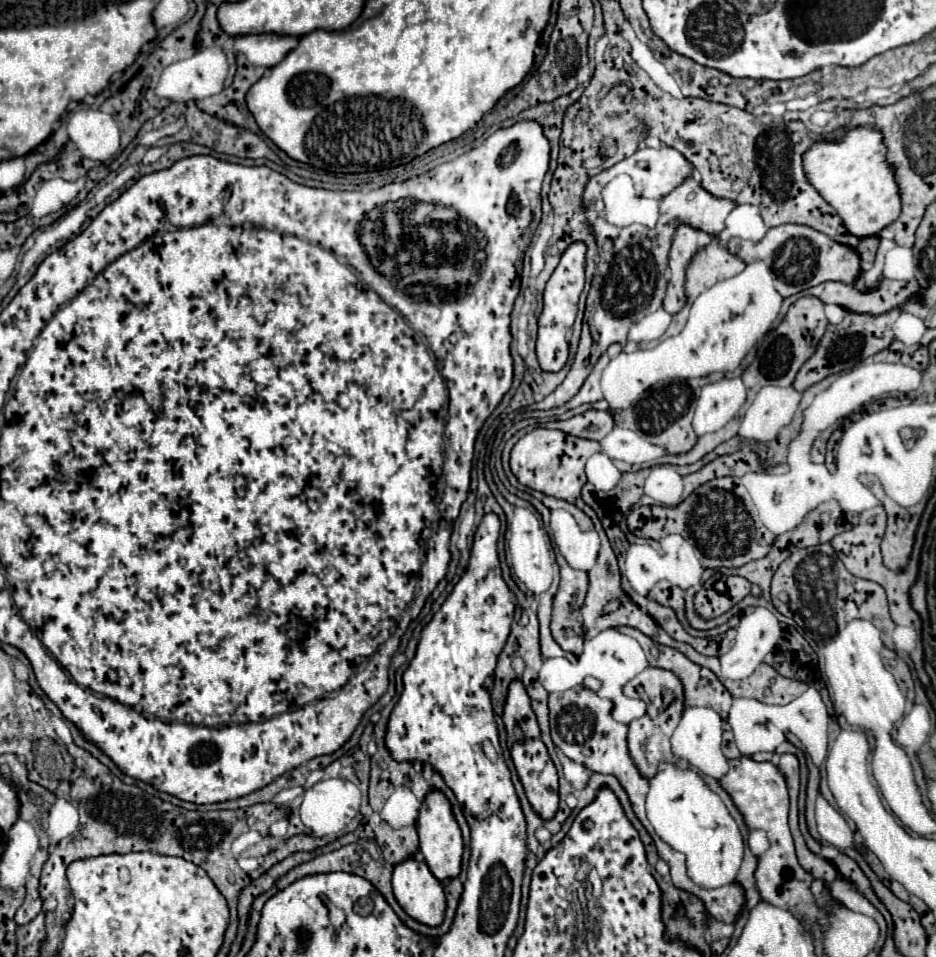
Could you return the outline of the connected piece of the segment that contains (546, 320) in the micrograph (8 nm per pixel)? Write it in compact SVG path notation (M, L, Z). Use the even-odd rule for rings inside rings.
M575 240L563 252L559 266L555 268L553 276L545 286L545 306L539 316L539 334L537 334L537 358L545 372L559 372L567 362L567 354L569 354L567 332L575 322L579 294L583 292L585 286L585 252L587 252L585 242Z

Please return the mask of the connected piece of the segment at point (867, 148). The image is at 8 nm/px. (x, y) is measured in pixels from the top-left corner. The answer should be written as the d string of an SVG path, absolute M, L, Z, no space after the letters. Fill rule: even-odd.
M853 128L849 130L841 140L837 142L817 142L811 146L811 150L805 154L805 172L809 182L817 188L817 192L835 208L835 212L841 216L845 228L849 234L857 238L877 236L885 226L895 222L901 214L901 200L899 200L899 188L893 178L893 168L885 160L885 146L883 136L879 130L873 128Z

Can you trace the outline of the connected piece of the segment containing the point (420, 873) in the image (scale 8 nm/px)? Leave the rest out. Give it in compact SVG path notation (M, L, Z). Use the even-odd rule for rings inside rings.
M409 858L393 870L393 894L399 906L425 926L439 926L445 918L445 892L427 864Z

